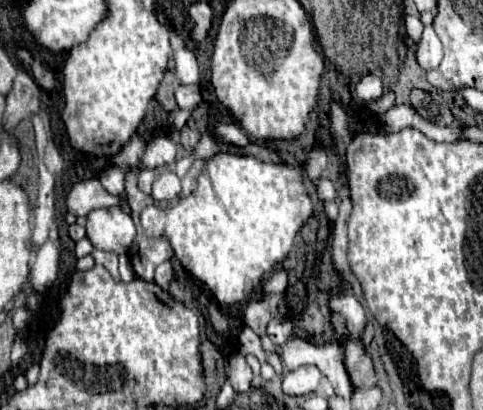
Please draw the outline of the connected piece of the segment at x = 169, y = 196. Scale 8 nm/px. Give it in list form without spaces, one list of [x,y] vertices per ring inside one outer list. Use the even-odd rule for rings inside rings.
[[[163,172],[159,174],[159,178],[153,182],[153,200],[155,202],[165,202],[165,200],[173,200],[177,198],[181,192],[181,182],[177,178],[175,172]]]

